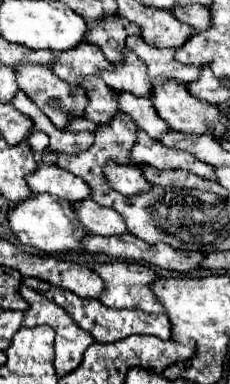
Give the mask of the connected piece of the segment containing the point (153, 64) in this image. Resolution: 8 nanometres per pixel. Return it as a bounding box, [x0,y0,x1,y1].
[128,36,200,84]

